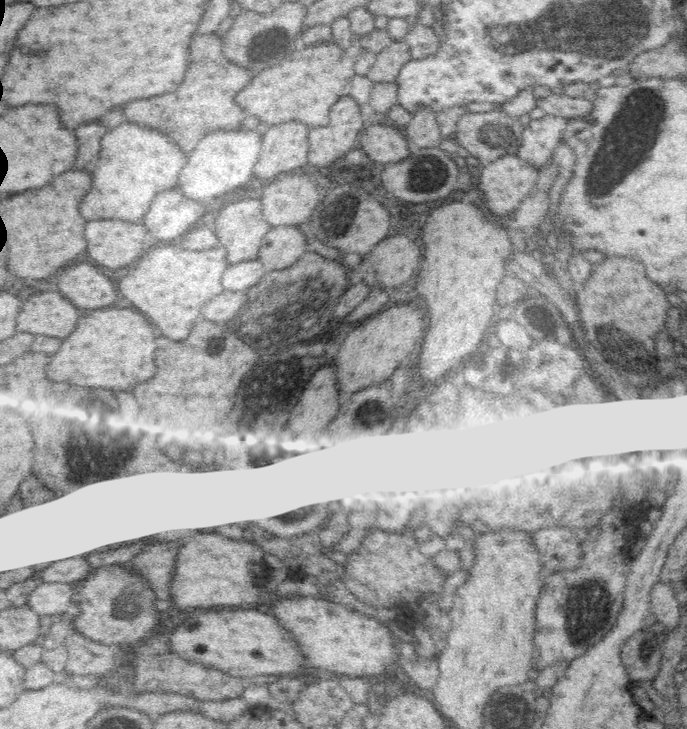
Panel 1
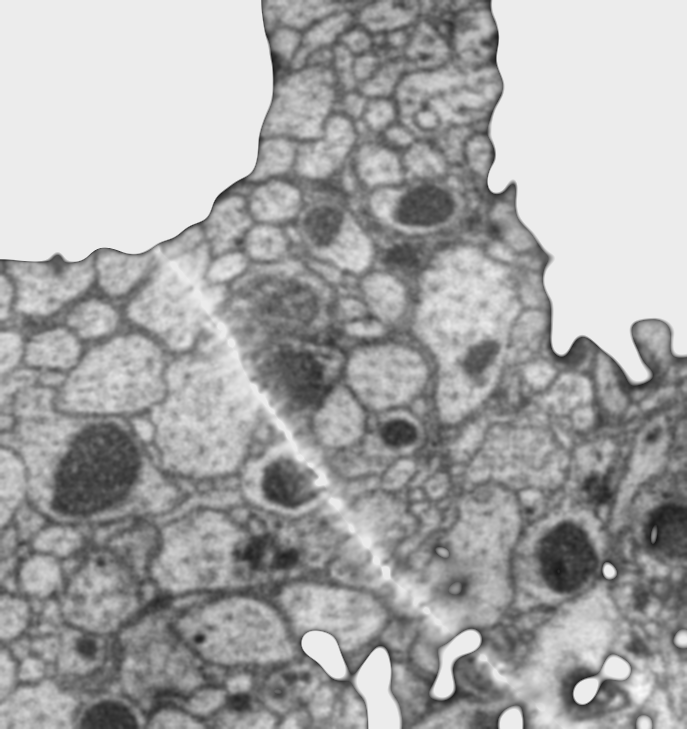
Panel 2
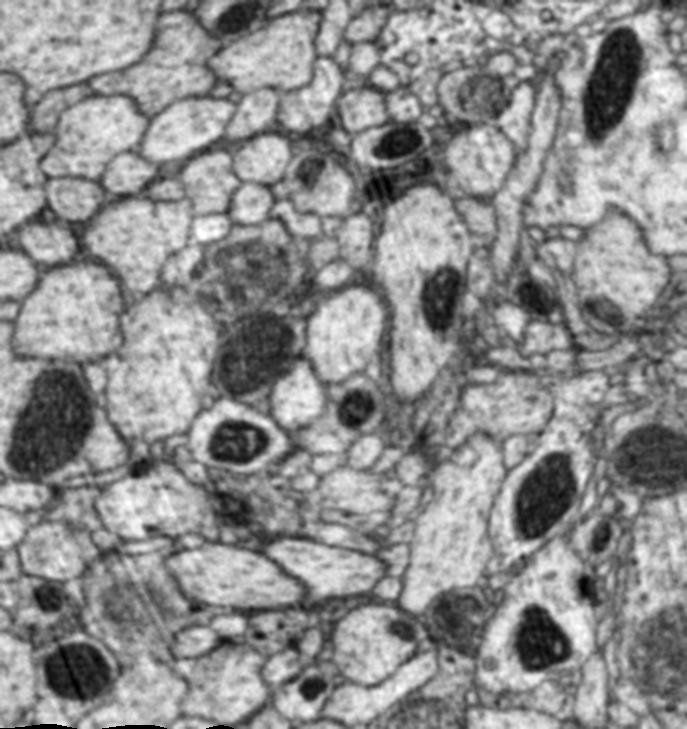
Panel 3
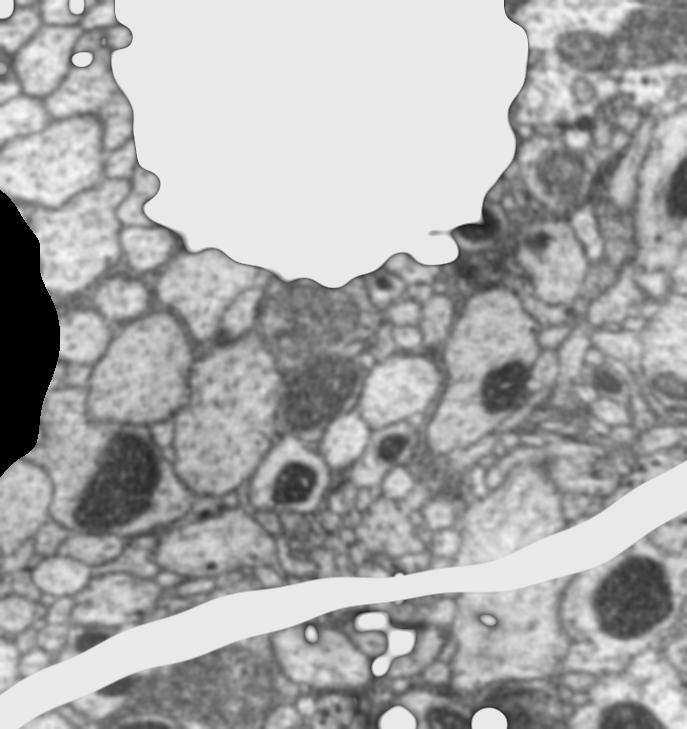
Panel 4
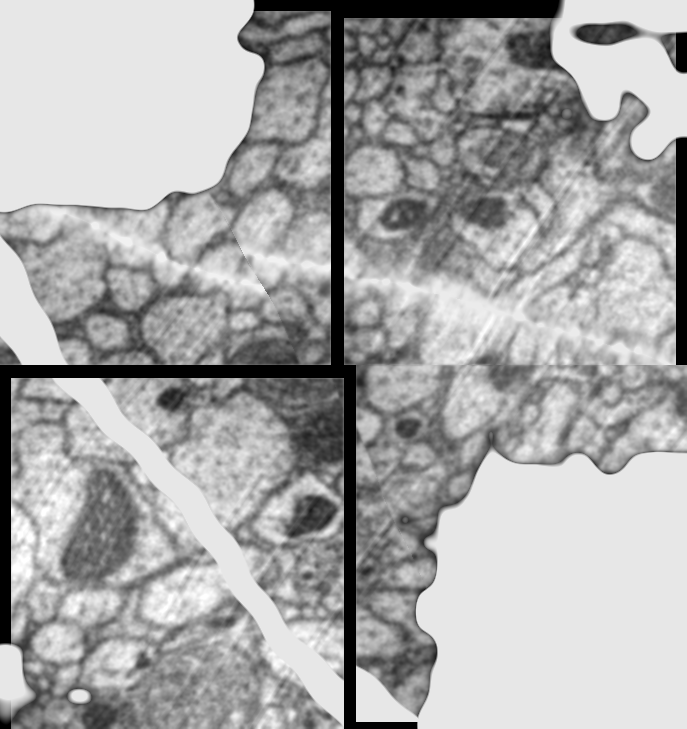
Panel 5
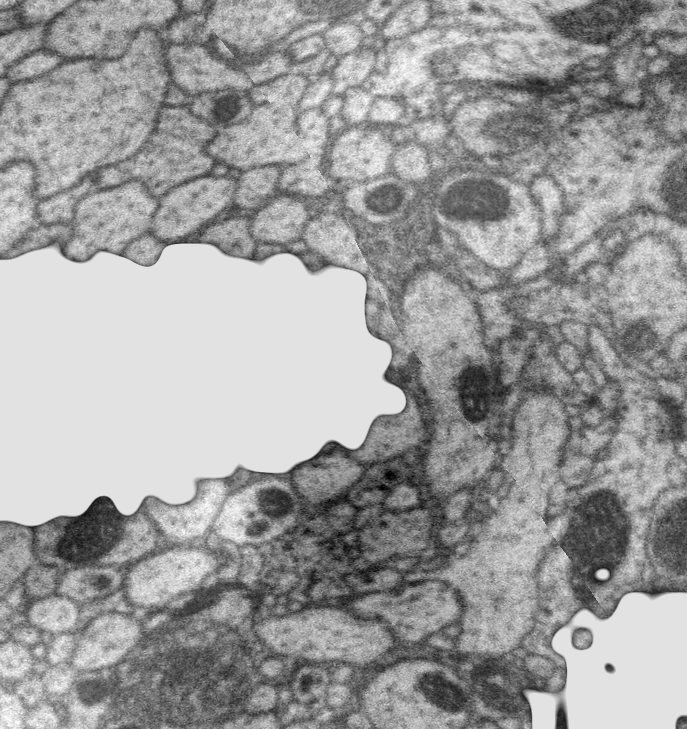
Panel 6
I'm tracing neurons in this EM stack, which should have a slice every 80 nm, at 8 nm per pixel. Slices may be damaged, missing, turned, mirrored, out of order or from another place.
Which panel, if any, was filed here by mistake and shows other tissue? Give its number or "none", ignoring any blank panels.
none

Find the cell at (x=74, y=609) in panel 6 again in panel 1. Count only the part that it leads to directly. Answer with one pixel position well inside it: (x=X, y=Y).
(x=49, y=600)

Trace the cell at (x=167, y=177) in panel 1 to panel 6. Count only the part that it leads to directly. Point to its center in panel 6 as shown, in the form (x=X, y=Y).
(x=107, y=221)

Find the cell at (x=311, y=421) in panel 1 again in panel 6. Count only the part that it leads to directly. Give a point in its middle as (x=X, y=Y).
(x=321, y=481)

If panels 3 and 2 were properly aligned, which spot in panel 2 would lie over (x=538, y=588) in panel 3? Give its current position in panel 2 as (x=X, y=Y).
(x=579, y=639)

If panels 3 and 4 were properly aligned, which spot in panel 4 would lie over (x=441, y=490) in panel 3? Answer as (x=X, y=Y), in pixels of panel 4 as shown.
(x=475, y=535)

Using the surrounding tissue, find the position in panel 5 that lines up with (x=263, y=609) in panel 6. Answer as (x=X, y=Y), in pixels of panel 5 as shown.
(x=296, y=619)

